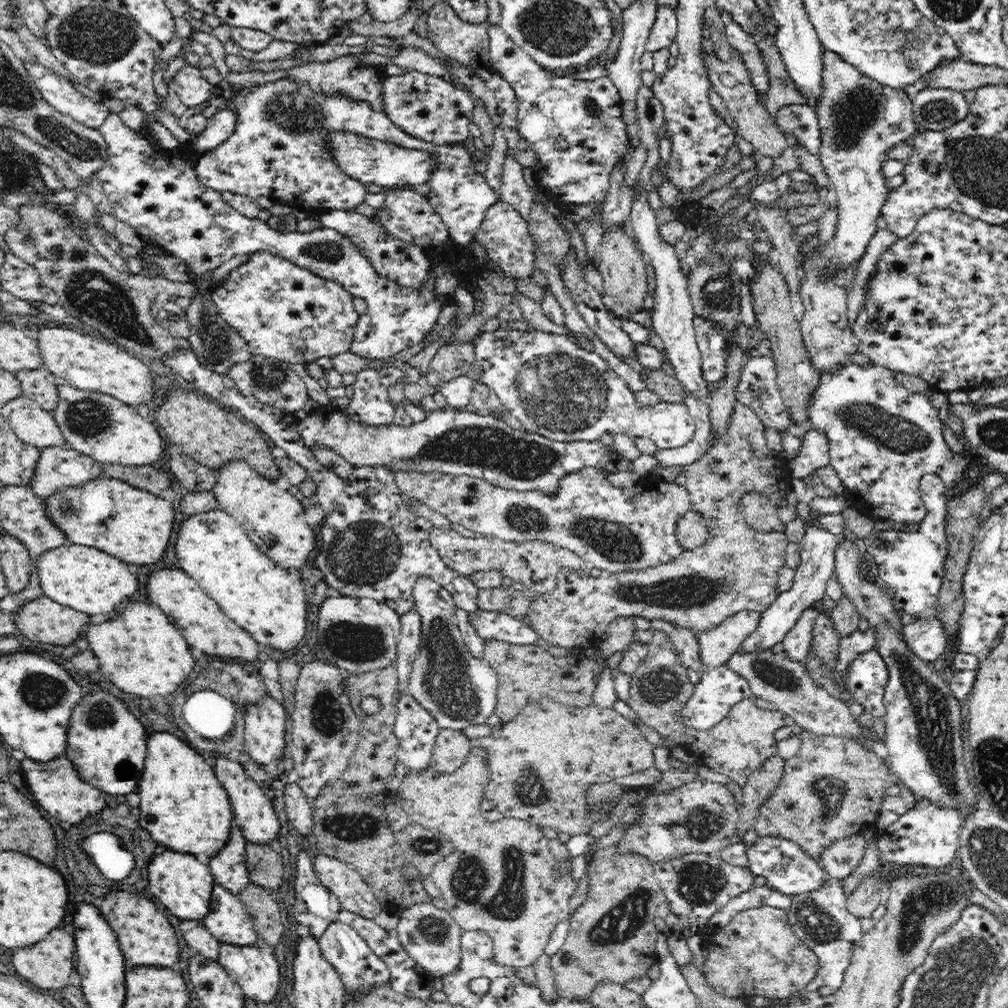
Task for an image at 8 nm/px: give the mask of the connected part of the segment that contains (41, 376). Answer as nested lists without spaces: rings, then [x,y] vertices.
[[[40,368],[33,371],[15,373],[20,382],[22,397],[37,401],[40,408],[52,413],[56,410],[59,399],[59,386],[56,385],[56,376],[48,369]]]

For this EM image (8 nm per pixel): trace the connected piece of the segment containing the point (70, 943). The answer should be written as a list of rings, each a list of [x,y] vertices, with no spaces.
[[[52,930],[42,942],[28,946],[24,950],[16,950],[12,956],[12,962],[16,966],[16,972],[26,978],[27,983],[35,988],[44,990],[44,988],[64,988],[72,970],[76,954],[76,944],[74,938],[64,932],[64,930]]]

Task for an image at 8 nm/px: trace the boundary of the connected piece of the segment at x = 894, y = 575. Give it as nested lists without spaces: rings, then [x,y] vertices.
[[[936,473],[921,476],[918,482],[920,498],[927,506],[927,515],[914,533],[905,531],[874,531],[862,538],[861,546],[873,557],[879,578],[885,583],[886,593],[895,608],[923,618],[934,617],[934,600],[940,590],[944,564],[948,556],[948,541],[944,532],[947,515],[947,493],[943,480]]]

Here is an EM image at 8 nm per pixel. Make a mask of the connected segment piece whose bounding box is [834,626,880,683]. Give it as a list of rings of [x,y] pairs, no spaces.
[[[870,626],[868,630],[855,629],[851,634],[841,638],[840,642],[840,661],[838,661],[838,671],[842,671],[841,679],[834,679],[838,683],[843,683],[846,675],[846,669],[849,662],[862,652],[878,649],[880,646],[880,633],[876,627]]]

